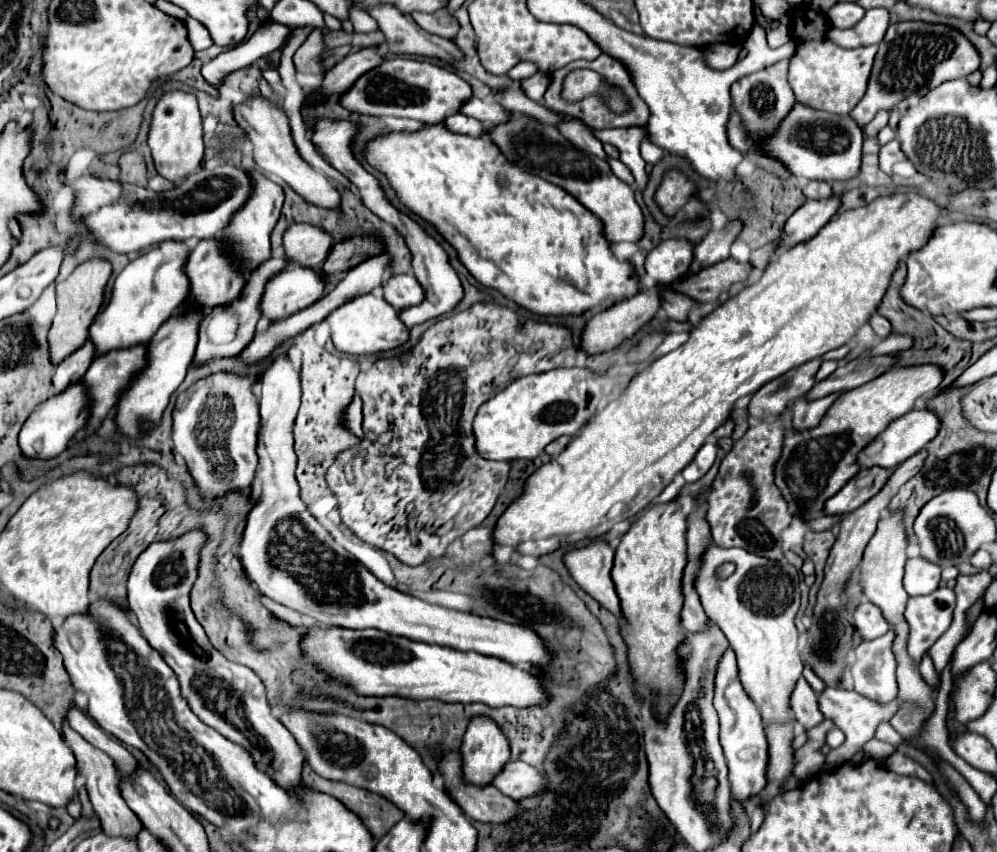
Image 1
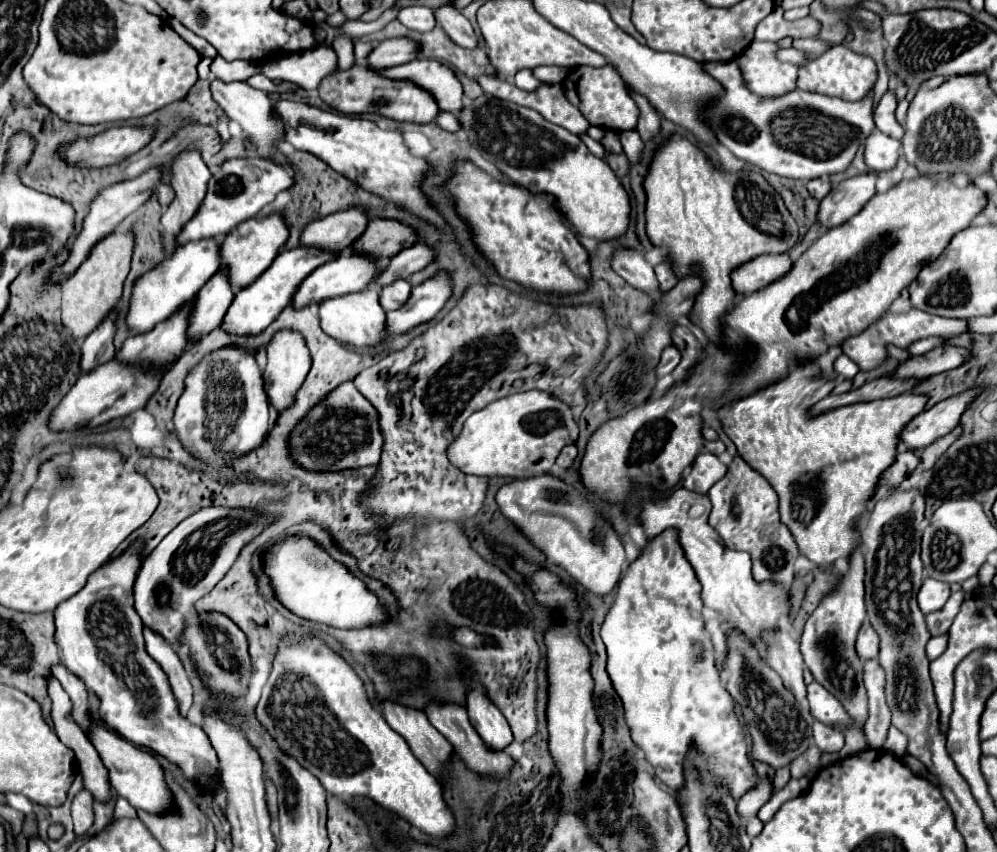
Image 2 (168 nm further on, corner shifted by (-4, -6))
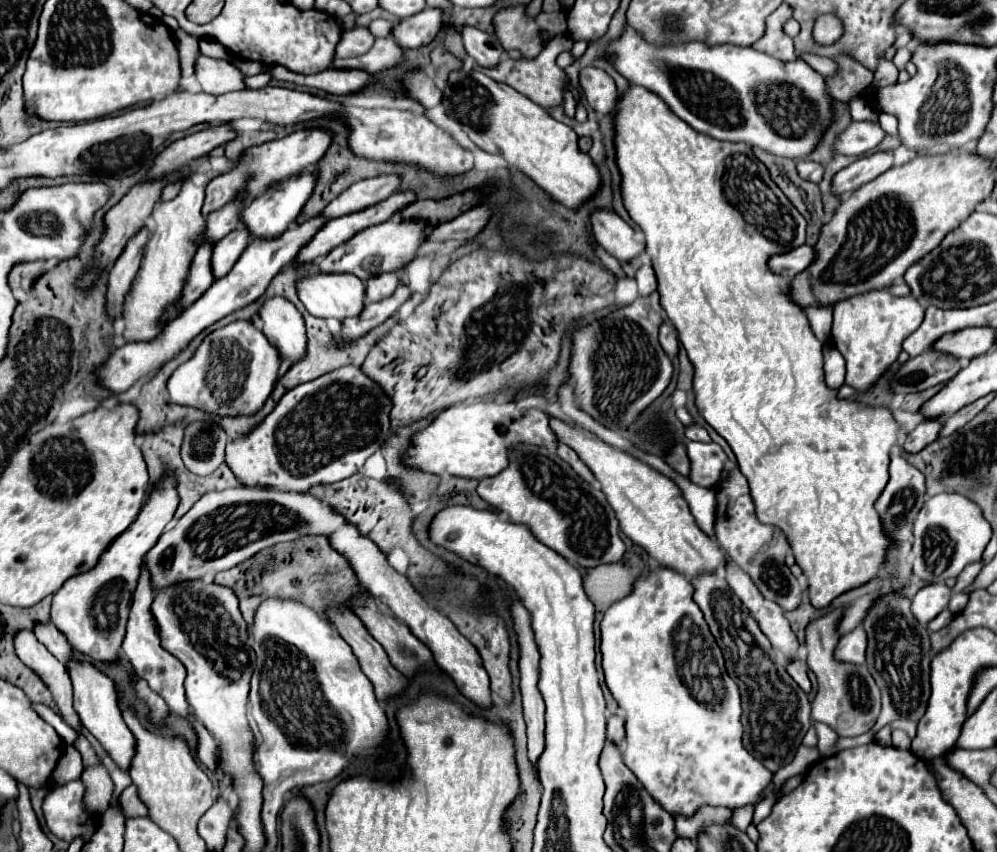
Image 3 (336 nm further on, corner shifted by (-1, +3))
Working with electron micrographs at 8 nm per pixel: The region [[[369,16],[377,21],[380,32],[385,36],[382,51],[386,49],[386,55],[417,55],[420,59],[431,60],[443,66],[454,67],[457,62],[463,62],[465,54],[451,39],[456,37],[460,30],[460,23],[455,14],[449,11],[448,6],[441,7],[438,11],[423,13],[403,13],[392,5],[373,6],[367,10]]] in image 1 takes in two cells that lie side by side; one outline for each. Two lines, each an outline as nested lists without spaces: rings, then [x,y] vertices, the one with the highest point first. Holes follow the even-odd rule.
[[[392,5],[373,6],[372,9],[367,10],[369,16],[377,21],[380,32],[385,36],[385,42],[382,44],[382,51],[386,49],[386,55],[400,56],[400,55],[417,55],[420,59],[431,60],[443,66],[454,67],[457,62],[463,62],[465,54],[462,49],[459,49],[456,43],[451,39],[444,39],[439,35],[431,35],[424,31],[416,21],[413,20],[411,14],[403,13]]]
[[[448,6],[429,13],[416,11],[411,17],[424,31],[444,39],[454,39],[460,30],[460,23],[455,14],[449,11]]]

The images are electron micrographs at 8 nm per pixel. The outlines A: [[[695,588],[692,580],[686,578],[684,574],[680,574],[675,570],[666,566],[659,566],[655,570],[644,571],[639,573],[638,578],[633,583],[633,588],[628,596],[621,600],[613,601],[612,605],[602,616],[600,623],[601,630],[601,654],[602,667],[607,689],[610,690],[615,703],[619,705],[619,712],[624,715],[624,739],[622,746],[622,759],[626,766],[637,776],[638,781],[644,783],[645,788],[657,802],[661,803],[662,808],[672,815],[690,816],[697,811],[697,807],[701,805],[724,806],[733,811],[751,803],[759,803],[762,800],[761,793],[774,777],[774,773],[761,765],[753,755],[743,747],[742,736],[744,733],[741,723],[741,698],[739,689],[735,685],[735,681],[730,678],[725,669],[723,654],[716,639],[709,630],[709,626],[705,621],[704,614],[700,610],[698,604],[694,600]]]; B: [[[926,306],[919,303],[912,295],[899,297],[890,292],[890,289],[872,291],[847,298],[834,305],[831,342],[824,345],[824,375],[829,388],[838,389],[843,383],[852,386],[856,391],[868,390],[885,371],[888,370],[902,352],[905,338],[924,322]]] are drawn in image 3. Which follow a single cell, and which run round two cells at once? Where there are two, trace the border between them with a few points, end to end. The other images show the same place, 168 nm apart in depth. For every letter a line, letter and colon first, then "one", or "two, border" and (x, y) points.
A: one
B: two, border (831, 342), (845, 361), (844, 382)

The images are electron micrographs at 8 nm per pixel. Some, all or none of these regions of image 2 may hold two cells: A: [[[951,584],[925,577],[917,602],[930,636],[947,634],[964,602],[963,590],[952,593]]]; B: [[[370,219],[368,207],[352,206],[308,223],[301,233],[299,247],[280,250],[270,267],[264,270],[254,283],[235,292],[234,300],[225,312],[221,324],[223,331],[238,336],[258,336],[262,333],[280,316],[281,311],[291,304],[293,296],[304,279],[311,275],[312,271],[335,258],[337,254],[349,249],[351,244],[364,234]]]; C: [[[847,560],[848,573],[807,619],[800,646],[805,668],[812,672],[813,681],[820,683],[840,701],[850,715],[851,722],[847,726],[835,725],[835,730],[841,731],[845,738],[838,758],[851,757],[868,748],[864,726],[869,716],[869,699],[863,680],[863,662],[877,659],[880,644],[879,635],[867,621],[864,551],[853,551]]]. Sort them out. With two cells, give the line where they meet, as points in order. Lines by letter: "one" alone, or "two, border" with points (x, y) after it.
A: two, border (951, 592), (938, 610), (925, 615)
B: two, border (301, 245), (306, 244), (308, 246), (326, 248), (336, 254)
C: two, border (866, 620), (859, 627), (854, 643), (855, 652), (863, 661)

